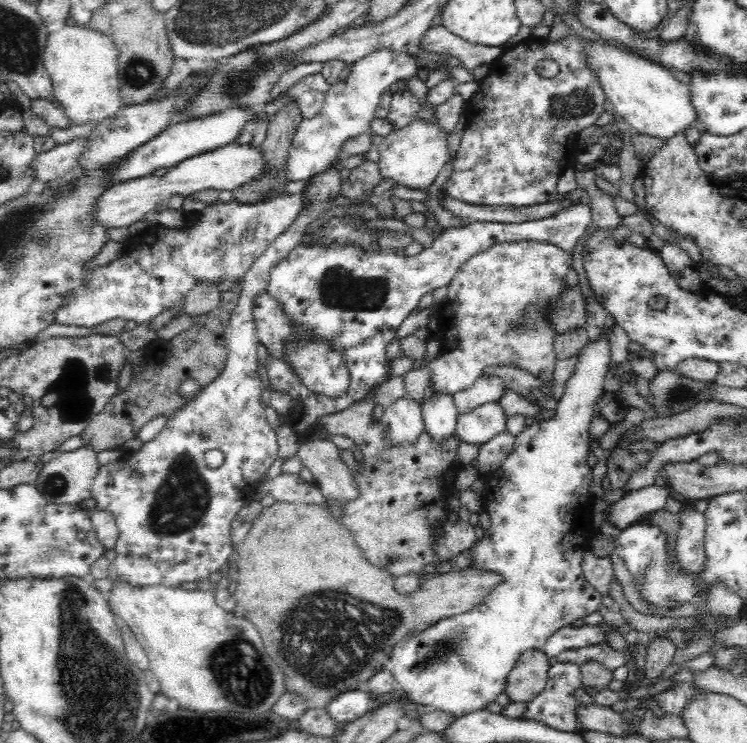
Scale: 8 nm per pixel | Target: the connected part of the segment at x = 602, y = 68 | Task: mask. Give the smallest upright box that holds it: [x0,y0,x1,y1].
[581,41,696,141]

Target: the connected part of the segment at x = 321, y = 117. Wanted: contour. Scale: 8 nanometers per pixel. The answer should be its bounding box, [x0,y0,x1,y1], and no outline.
[286,48,416,182]

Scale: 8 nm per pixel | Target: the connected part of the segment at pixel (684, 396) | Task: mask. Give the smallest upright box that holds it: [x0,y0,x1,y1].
[644,371,716,419]

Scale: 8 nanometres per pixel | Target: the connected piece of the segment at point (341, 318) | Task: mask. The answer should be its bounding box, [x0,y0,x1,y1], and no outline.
[266,196,592,441]

